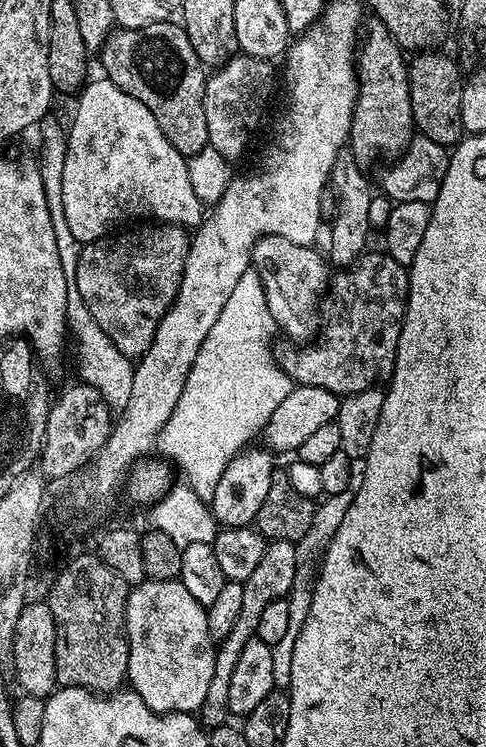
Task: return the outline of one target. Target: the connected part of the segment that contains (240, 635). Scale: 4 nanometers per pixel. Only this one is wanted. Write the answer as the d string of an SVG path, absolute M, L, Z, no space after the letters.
M291 540L271 541L264 551L262 562L255 567L254 574L243 583L242 611L238 613L238 622L234 622L234 630L230 630L225 640L219 641L214 662L214 678L210 678L210 690L206 690L206 698L198 713L198 719L205 729L218 728L229 719L230 678L234 674L234 666L238 663L246 642L250 642L255 637L258 620L262 618L262 610L266 610L270 602L285 599L298 579L296 548L297 545Z

